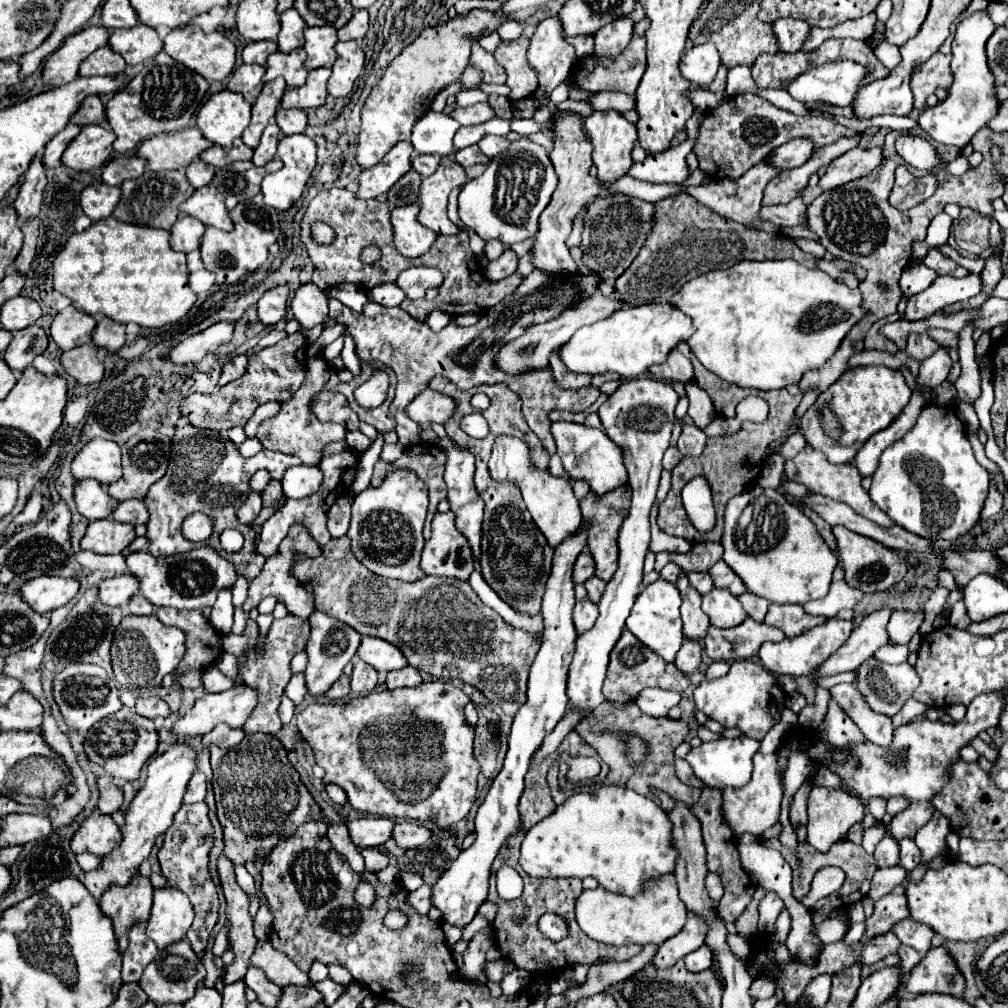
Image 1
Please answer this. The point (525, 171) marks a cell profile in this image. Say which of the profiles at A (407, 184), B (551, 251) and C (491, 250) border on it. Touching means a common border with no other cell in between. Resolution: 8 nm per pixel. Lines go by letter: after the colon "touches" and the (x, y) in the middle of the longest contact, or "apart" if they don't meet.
A: apart
B: touches (551, 194)
C: touches (496, 239)

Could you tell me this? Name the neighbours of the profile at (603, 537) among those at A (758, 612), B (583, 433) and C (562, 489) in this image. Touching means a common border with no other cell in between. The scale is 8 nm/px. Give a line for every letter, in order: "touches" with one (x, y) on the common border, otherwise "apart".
A: apart
B: touches (607, 492)
C: touches (581, 511)

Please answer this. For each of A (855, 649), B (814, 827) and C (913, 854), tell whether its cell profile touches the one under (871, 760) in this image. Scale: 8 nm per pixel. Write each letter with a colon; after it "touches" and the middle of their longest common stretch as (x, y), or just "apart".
A: apart
B: touches (852, 794)
C: touches (906, 837)

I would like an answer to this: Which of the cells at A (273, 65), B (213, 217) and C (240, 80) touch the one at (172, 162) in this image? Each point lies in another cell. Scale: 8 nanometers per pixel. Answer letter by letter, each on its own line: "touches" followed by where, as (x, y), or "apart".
A: apart
B: apart
C: apart

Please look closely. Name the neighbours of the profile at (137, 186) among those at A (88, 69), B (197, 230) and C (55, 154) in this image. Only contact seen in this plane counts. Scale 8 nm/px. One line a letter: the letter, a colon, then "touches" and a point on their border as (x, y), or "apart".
A: apart
B: touches (175, 222)
C: apart

